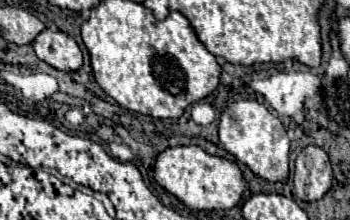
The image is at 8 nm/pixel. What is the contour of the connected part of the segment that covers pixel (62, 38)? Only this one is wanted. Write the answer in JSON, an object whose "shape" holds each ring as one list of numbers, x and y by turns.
{"shape":[[44,29,32,45,38,59,60,71,76,71,82,65,82,51,68,33]]}

